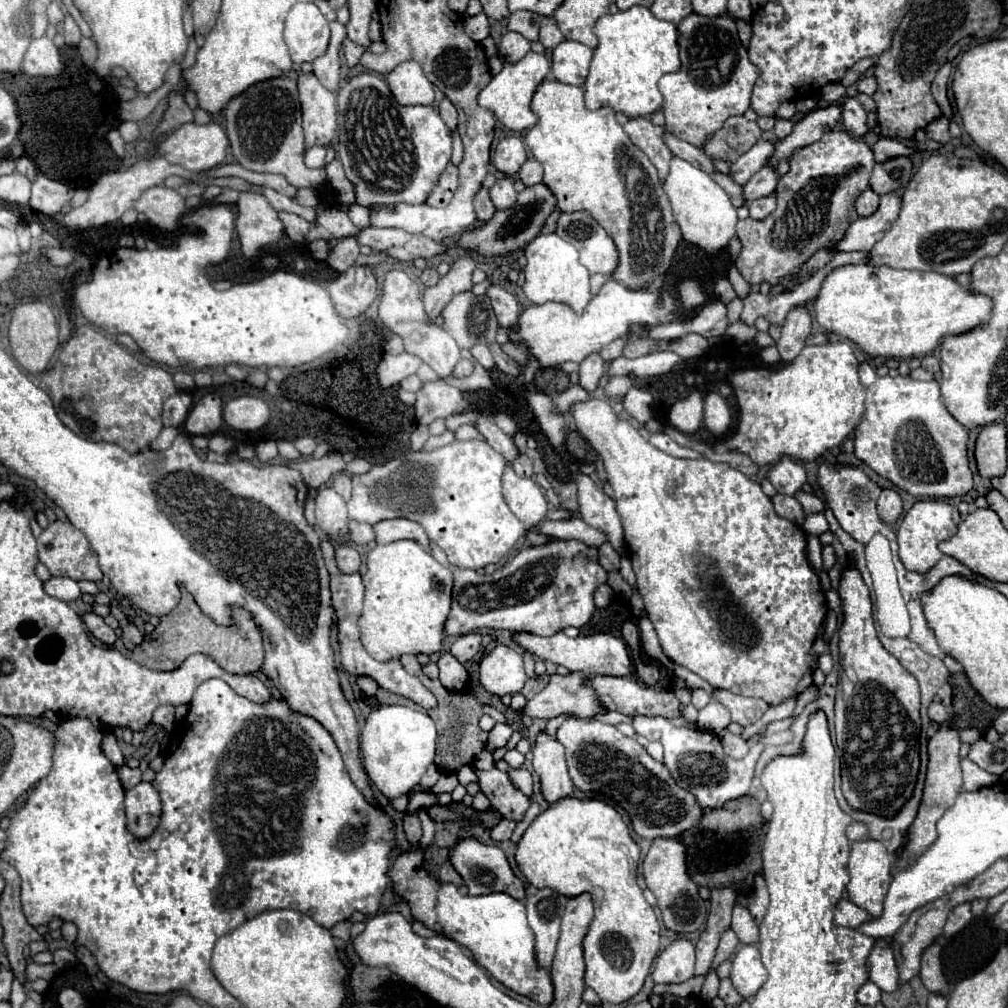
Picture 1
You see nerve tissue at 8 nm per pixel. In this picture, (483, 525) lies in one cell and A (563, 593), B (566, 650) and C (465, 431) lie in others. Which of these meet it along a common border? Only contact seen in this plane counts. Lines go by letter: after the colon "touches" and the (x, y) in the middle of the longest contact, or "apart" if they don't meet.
A: touches (467, 568)
B: apart
C: touches (473, 438)

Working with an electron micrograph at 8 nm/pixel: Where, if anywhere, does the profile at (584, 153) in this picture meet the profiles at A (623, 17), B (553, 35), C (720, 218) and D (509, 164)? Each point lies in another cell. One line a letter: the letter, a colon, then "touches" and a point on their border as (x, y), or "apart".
A: touches (595, 108)
B: apart
C: touches (674, 217)
D: touches (525, 145)

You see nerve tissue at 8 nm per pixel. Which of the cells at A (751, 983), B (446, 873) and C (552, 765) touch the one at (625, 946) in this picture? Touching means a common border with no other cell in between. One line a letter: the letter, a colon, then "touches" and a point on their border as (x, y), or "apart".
A: apart
B: apart
C: touches (561, 800)

